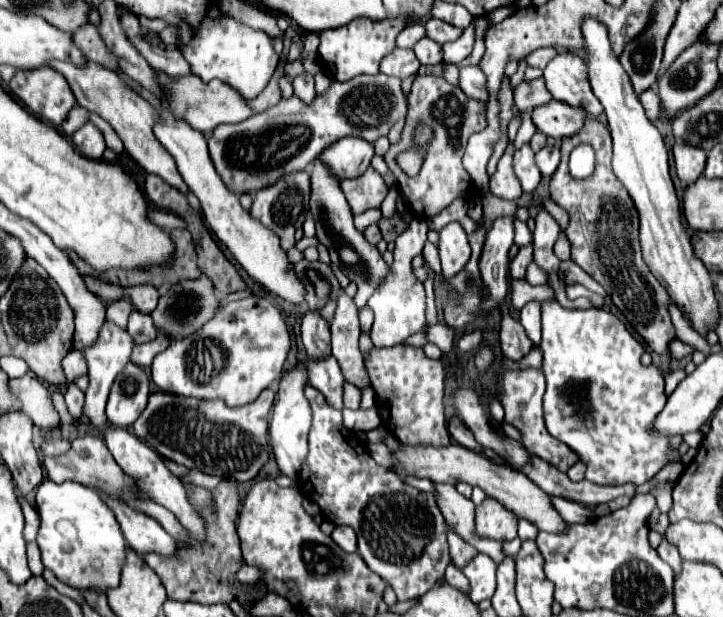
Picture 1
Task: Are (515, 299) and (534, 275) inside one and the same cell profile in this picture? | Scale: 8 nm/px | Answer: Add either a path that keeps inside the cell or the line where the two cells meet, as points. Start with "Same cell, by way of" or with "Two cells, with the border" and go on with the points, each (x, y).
Two cells, with the border (525, 280), (528, 280), (528, 283), (530, 283), (530, 285), (533, 286), (546, 284)

